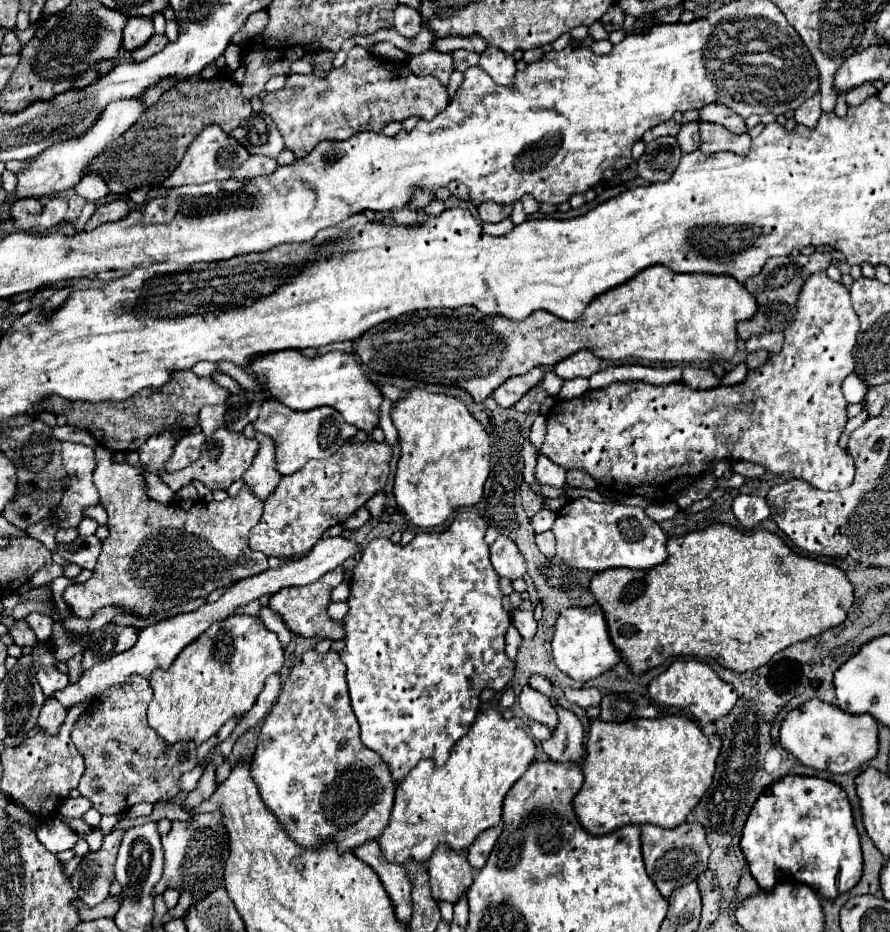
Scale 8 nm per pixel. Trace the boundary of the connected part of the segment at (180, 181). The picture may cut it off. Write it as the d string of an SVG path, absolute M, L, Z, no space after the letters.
M218 125L206 127L190 145L186 151L186 157L180 161L180 165L174 169L170 177L162 183L164 187L182 187L182 185L192 185L192 183L208 183L216 179L230 179L232 173L250 157L250 153L228 133L224 133Z

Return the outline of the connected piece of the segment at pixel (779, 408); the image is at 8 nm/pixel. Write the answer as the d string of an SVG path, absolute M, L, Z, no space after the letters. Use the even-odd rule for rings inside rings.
M824 271L814 273L814 275L810 275L806 279L796 307L798 307L798 311L796 311L794 321L784 329L784 345L782 345L780 353L770 355L768 361L760 369L750 371L742 383L720 385L720 387L714 387L714 389L698 391L698 389L690 389L684 383L650 385L646 381L616 381L616 383L610 383L604 389L590 389L590 391L586 391L584 395L580 395L580 397L576 397L572 401L556 401L554 403L554 407L550 409L550 413L546 417L548 419L548 431L546 431L546 439L544 439L542 447L540 447L540 453L544 457L548 457L552 463L556 463L556 465L560 465L564 469L582 469L582 471L590 473L600 483L600 487L616 491L616 493L622 493L622 495L650 497L650 485L656 485L656 487L668 487L670 485L672 489L676 489L676 483L678 483L678 493L680 493L680 491L688 489L704 473L710 473L714 469L714 463L722 461L722 459L728 459L728 461L752 461L752 463L764 465L768 471L772 471L776 475L792 473L794 477L800 477L800 479L812 483L814 487L818 487L822 491L846 489L852 483L852 479L854 479L854 459L850 457L850 453L844 447L838 445L838 439L840 439L840 435L844 431L844 425L848 421L848 413L846 413L848 401L842 395L842 381L856 367L852 351L854 351L854 345L856 345L856 335L860 331L858 315L856 315L856 311L852 307L848 289L842 283L834 283Z

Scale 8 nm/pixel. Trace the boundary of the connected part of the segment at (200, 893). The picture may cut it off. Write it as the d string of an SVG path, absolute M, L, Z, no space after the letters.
M202 813L192 821L172 821L172 829L162 837L162 845L166 865L162 881L154 887L154 895L164 893L168 887L176 887L180 891L192 891L194 899L202 899L206 893L224 883L228 837L220 813Z

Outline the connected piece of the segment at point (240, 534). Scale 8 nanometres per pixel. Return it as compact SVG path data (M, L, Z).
M98 445L94 451L98 461L94 485L100 491L102 507L108 511L110 537L102 541L102 553L96 561L94 575L86 583L74 583L66 587L62 593L76 617L92 617L100 607L106 605L126 605L126 609L132 609L130 613L134 615L154 615L190 599L206 597L214 589L228 587L240 579L268 569L268 557L248 547L248 533L262 517L262 503L250 493L250 489L242 487L236 497L228 497L226 501L198 501L190 511L184 511L178 503L158 505L158 501L150 501L142 493L142 473L136 467L128 463L116 463L112 457L114 453L104 445Z

